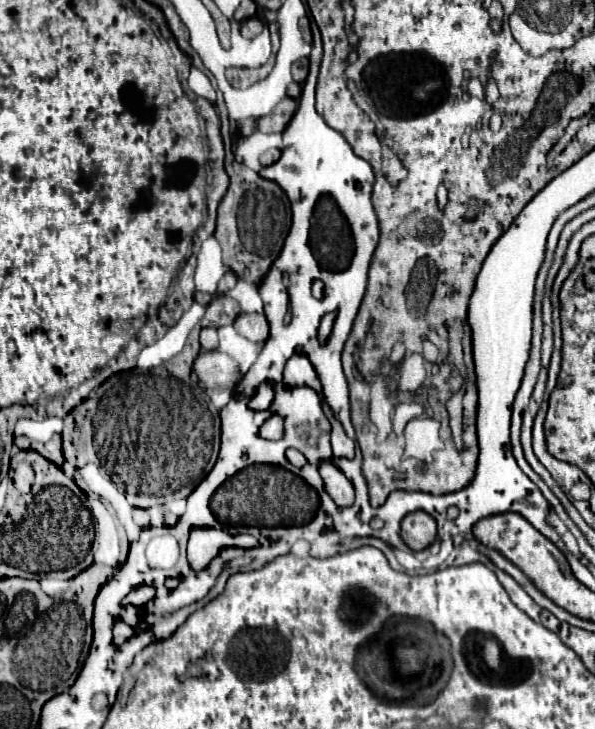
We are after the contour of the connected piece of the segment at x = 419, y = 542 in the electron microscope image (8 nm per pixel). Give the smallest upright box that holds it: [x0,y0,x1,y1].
[401,511,437,551]

